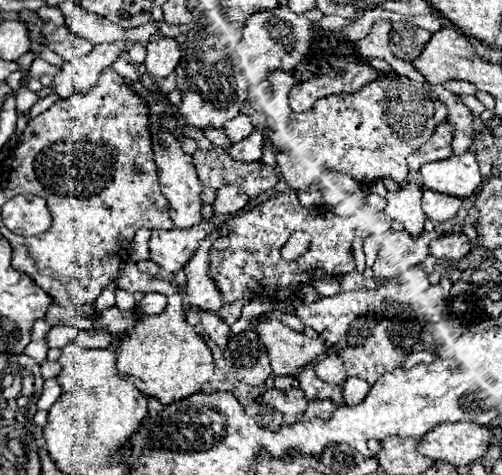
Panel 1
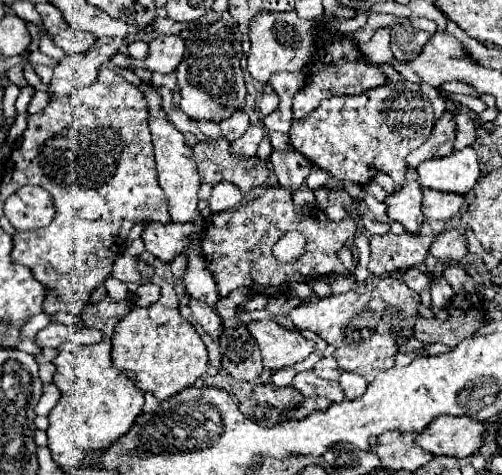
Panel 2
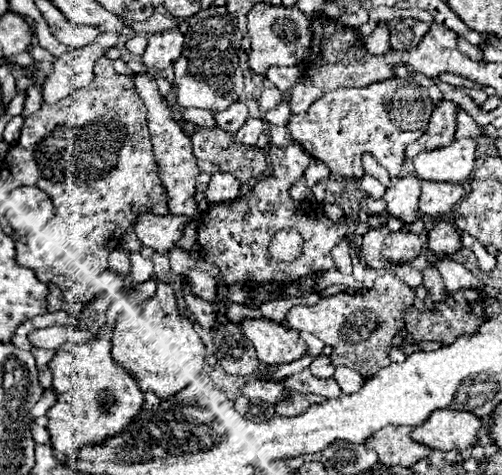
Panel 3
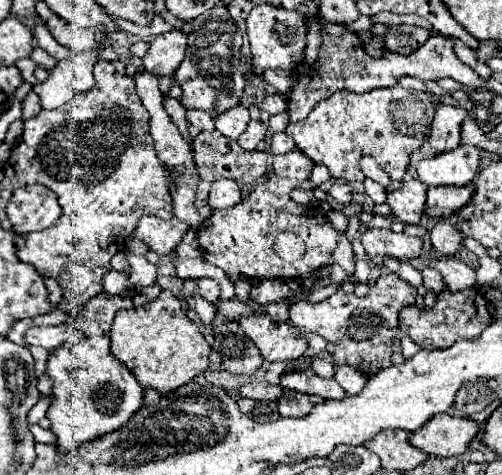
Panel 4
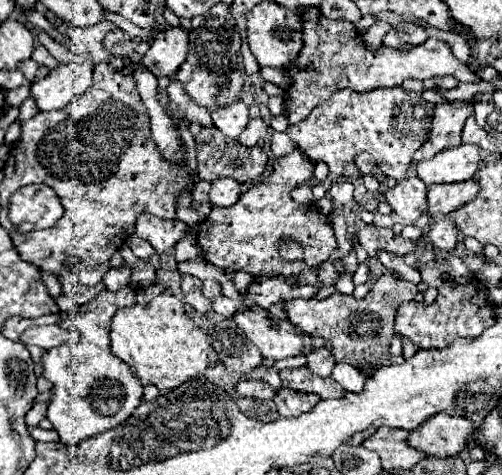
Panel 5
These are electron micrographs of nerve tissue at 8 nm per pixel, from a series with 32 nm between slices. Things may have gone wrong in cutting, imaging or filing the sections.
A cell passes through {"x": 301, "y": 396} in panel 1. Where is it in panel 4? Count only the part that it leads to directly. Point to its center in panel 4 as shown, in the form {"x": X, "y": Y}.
{"x": 260, "y": 391}

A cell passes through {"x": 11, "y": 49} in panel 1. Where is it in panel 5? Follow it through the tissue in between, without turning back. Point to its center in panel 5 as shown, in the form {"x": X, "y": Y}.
{"x": 15, "y": 43}

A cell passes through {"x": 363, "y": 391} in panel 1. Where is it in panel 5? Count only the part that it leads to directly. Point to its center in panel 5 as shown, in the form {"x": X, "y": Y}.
{"x": 352, "y": 380}

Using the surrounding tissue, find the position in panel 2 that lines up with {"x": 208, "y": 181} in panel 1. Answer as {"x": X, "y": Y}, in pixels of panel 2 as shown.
{"x": 205, "y": 178}

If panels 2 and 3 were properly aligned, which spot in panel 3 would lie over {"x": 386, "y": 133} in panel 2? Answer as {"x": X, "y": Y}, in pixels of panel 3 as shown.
{"x": 384, "y": 126}

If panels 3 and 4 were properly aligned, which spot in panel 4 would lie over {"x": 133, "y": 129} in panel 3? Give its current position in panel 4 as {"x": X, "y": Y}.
{"x": 135, "y": 134}

